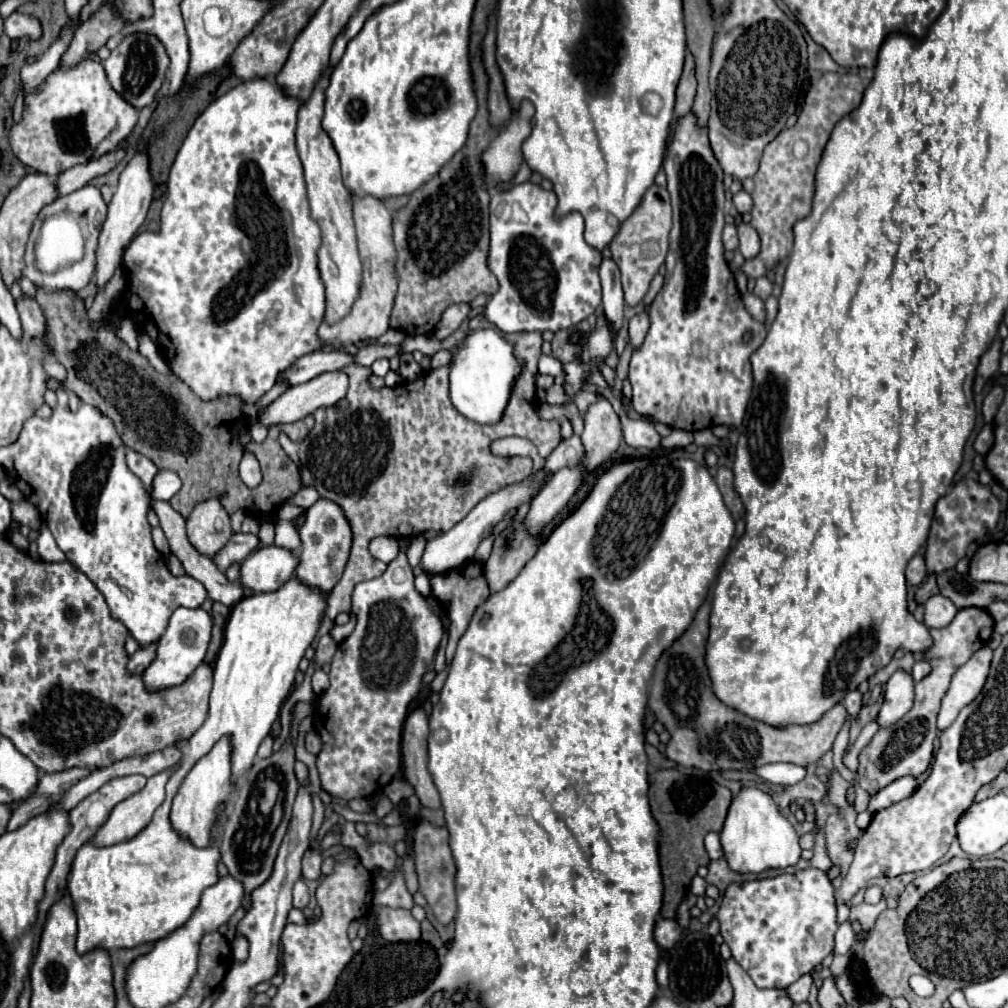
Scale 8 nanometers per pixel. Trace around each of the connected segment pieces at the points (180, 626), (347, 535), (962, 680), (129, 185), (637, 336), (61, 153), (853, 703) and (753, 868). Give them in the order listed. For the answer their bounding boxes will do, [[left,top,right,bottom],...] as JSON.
[[143,607,213,693],[295,499,353,595],[937,645,993,731],[93,153,155,289],[629,311,651,349],[9,59,137,177],[843,689,861,719],[719,787,801,873]]

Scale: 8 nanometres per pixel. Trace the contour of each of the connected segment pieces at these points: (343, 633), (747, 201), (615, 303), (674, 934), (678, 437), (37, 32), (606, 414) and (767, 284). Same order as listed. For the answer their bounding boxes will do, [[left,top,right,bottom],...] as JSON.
[[329,617,355,645],[733,191,753,215],[599,259,623,333],[655,919,681,949],[661,429,694,449],[3,11,41,39],[581,395,623,475],[753,277,773,301]]

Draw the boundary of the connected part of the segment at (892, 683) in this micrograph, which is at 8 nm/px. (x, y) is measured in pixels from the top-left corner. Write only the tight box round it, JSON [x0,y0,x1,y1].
[879,671,915,727]

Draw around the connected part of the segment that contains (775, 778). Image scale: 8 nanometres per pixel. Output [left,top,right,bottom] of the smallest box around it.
[753,763,805,785]

